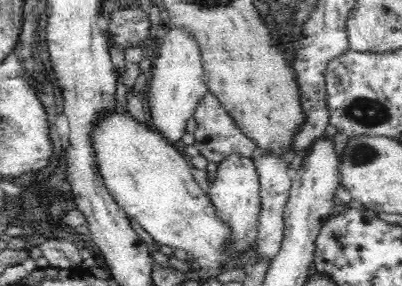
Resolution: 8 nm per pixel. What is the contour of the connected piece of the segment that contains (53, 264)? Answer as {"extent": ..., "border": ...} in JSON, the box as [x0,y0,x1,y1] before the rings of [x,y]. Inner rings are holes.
{"extent":[39,239,83,270],"border":[[[47,239],[39,246],[51,268],[80,270],[83,258],[80,248],[67,240]]]}

